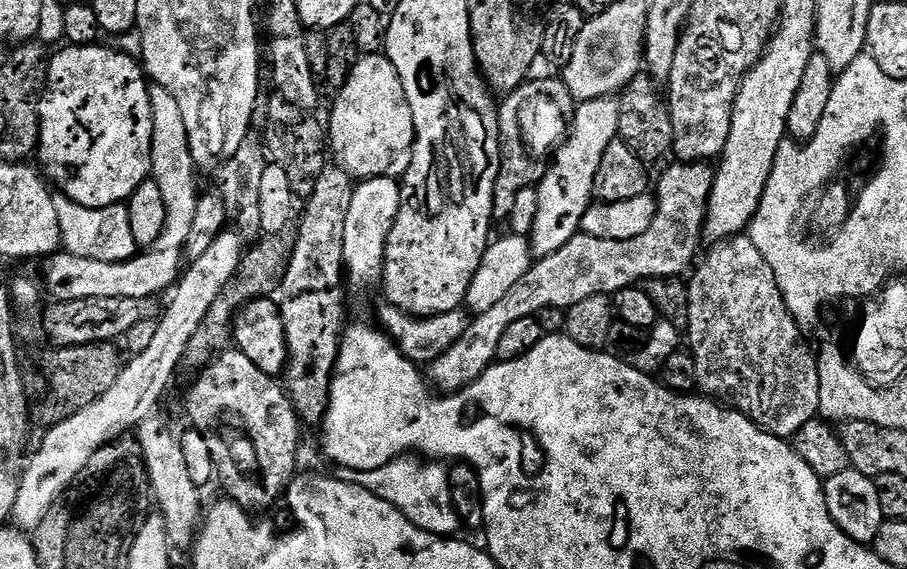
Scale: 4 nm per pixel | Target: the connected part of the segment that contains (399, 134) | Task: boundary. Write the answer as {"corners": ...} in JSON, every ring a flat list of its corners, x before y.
{"corners":[[361,55,352,65,344,87,335,93,336,105,332,108,332,121,327,121,326,136,330,141,330,152,336,155,335,163,351,174,357,181,373,180,379,176,403,177,412,161,412,148,416,145,416,127,406,90,402,90,402,78,388,60,387,55]]}

